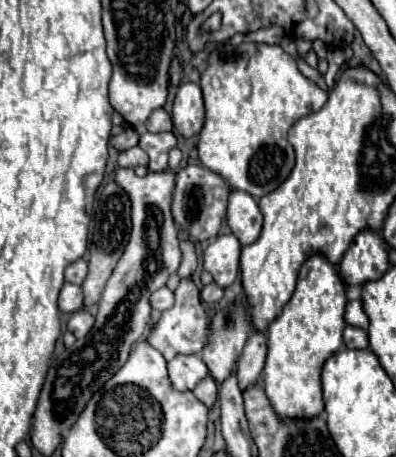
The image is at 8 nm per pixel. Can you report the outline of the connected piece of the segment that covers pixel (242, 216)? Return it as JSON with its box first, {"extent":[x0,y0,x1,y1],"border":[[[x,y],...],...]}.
{"extent":[226,191,262,245],"border":[[[232,191],[226,221],[242,245],[254,243],[262,229],[262,215],[256,199],[244,191]]]}

